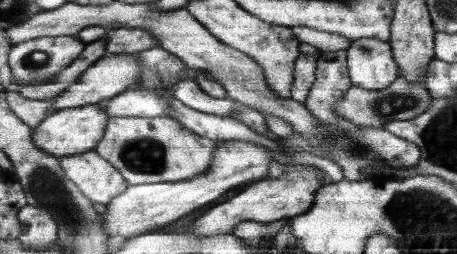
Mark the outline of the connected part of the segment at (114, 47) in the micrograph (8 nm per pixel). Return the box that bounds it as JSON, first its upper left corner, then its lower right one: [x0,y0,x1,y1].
[106,28,161,55]

